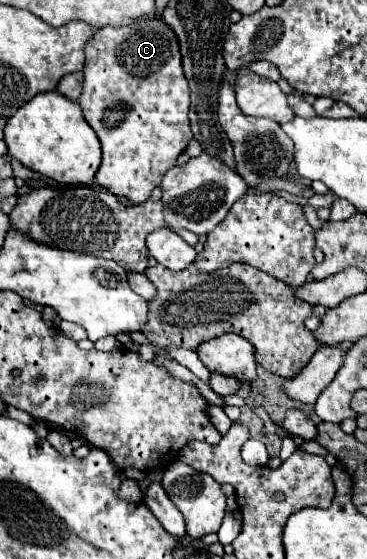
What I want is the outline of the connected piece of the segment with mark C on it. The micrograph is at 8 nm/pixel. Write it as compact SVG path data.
M162 18L140 20L134 26L104 26L86 46L84 92L80 104L88 124L102 144L98 186L114 196L140 204L160 186L168 168L192 140L188 124L190 90L182 72L176 34Z

